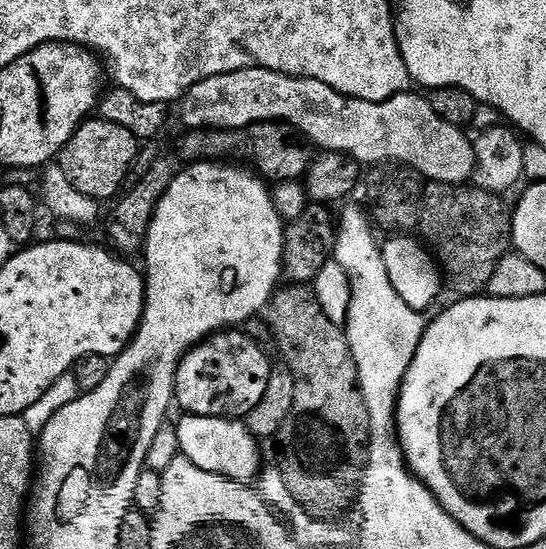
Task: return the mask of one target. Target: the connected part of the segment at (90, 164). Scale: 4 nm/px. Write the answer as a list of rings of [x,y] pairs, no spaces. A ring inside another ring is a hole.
[[[87,120],[70,137],[56,162],[62,166],[64,176],[71,181],[72,186],[84,196],[97,200],[114,200],[127,185],[126,177],[138,158],[138,146],[139,139],[134,138],[128,128],[120,128],[120,124],[101,120]]]

